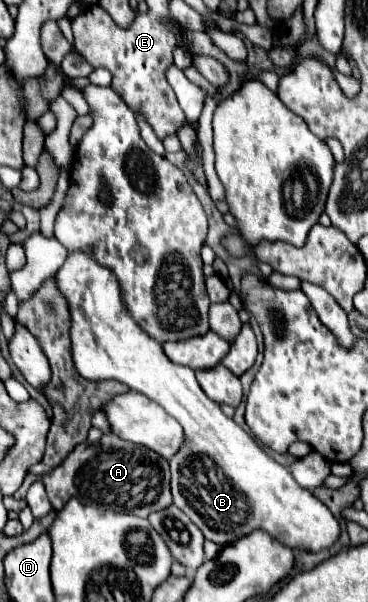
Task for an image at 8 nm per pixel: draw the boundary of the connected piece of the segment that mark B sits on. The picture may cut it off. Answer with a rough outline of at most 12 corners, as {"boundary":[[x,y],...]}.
{"boundary":[[83,252],[55,274],[73,360],[185,432],[173,504],[221,546],[255,530],[319,552],[337,518],[195,372]]}

